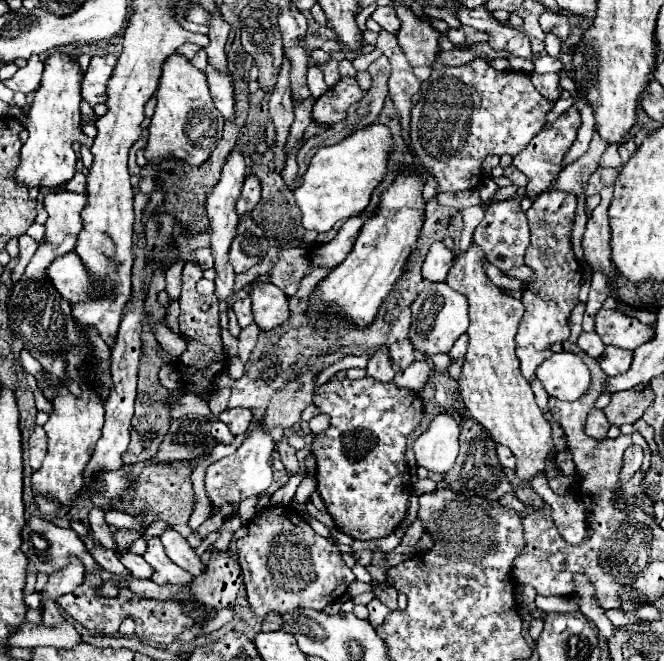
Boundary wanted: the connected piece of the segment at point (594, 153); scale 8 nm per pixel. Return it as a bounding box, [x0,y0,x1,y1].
[554,132,608,210]

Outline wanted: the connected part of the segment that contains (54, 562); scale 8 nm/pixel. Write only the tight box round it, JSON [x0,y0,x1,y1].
[22,516,100,574]

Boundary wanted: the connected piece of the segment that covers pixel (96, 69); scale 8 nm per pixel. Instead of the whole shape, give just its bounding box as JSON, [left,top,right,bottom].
[82,54,116,104]

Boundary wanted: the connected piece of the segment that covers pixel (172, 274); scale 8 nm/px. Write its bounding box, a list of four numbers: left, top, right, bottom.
[166,260,184,304]

